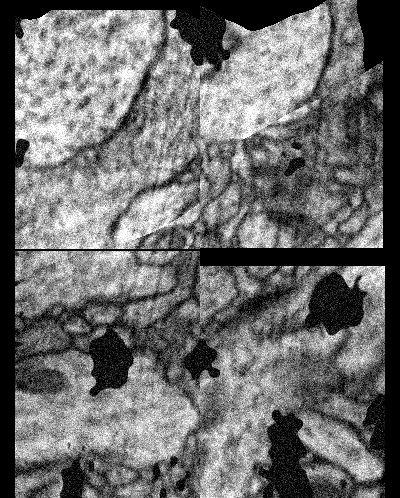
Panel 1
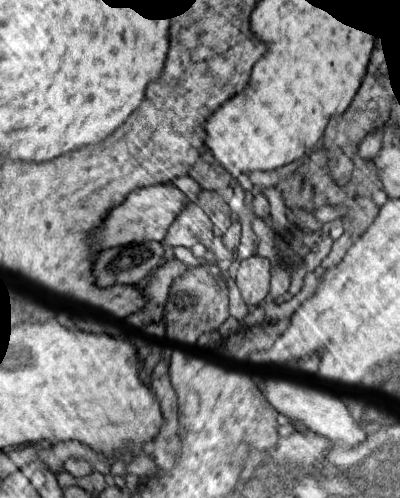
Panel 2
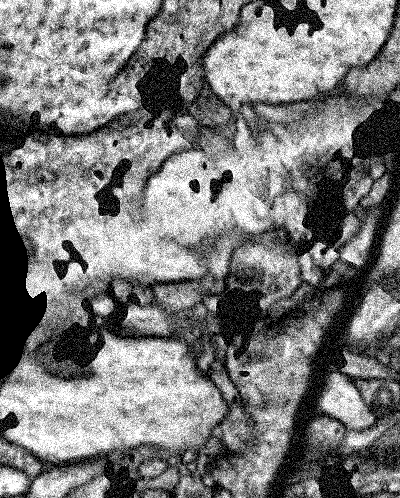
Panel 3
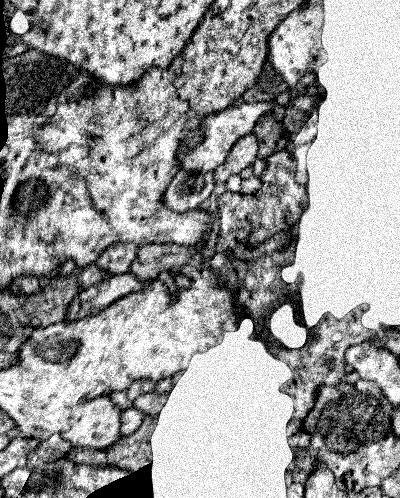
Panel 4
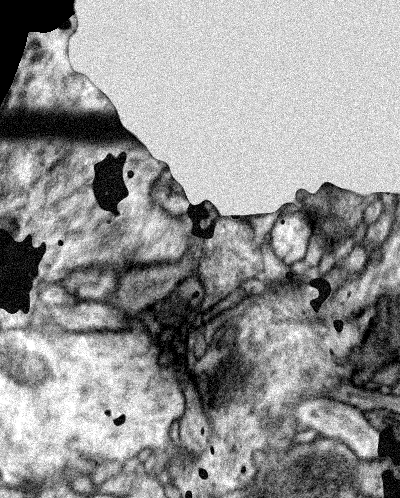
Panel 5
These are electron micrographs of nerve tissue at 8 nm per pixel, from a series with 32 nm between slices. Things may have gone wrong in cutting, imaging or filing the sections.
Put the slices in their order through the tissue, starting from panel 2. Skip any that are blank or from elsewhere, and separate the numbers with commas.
2, 3, 1, 5, 4

